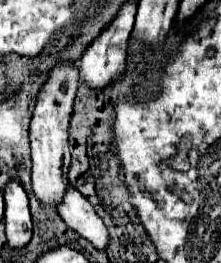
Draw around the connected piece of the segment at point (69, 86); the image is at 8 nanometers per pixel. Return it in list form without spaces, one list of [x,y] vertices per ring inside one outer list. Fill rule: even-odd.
[[[64,63],[56,65],[50,79],[38,95],[38,103],[30,121],[30,143],[32,143],[32,187],[34,195],[42,205],[58,207],[68,191],[68,167],[70,167],[70,147],[68,147],[68,123],[72,113],[74,95],[78,89],[76,65]]]

